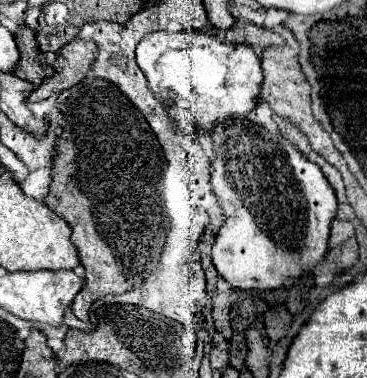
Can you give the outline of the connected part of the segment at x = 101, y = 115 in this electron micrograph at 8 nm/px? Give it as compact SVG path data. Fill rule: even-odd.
M94 80L94 82L88 82L88 84L80 84L80 86L88 86L88 88L74 88L74 96L70 98L70 104L66 104L66 130L64 134L60 136L58 140L58 154L54 158L54 166L52 166L52 188L50 188L50 196L48 200L44 200L54 212L58 212L70 226L72 226L72 242L76 244L78 252L80 252L80 262L86 270L86 280L84 280L84 286L82 290L76 294L74 302L72 302L72 312L76 318L88 322L88 310L90 306L106 296L106 294L124 294L128 290L134 288L136 282L142 282L146 276L150 276L156 268L158 268L158 262L160 262L160 254L164 250L164 244L166 244L166 236L170 232L170 222L166 220L164 212L162 212L162 176L164 176L164 168L166 168L166 158L164 158L164 150L162 146L158 144L154 132L150 130L148 122L144 120L144 116L122 96L122 92L118 92L118 88L114 88L110 82L106 80Z

